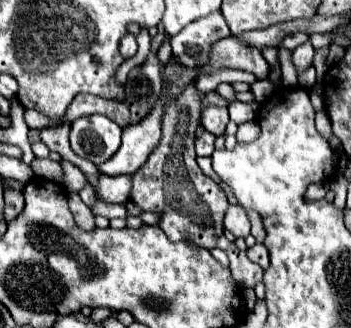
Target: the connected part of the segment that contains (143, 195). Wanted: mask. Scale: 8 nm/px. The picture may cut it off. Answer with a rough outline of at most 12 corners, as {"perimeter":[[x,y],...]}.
{"perimeter":[[206,94],[166,100],[162,138],[132,176],[132,202],[170,240],[222,248],[234,280],[264,270],[226,240],[226,194],[196,164]]}

